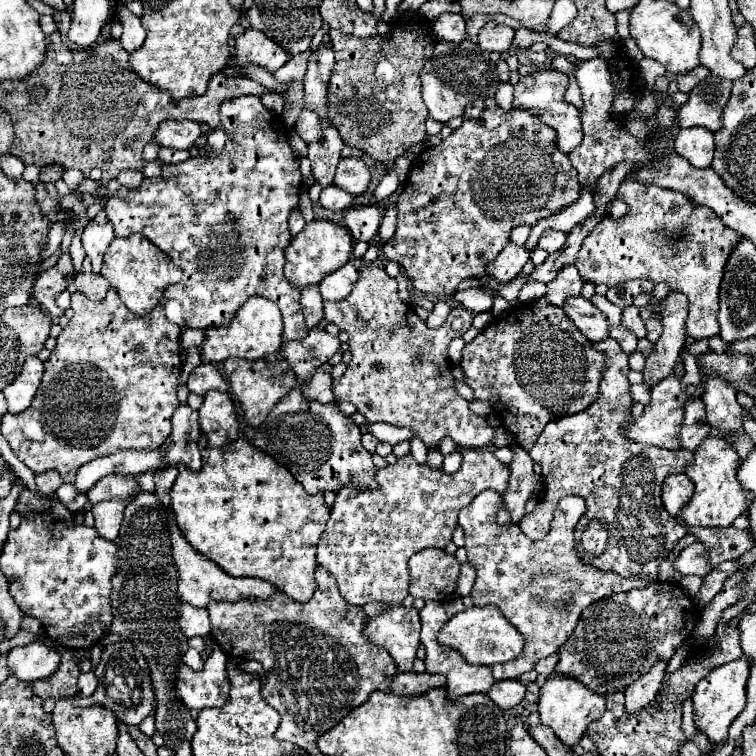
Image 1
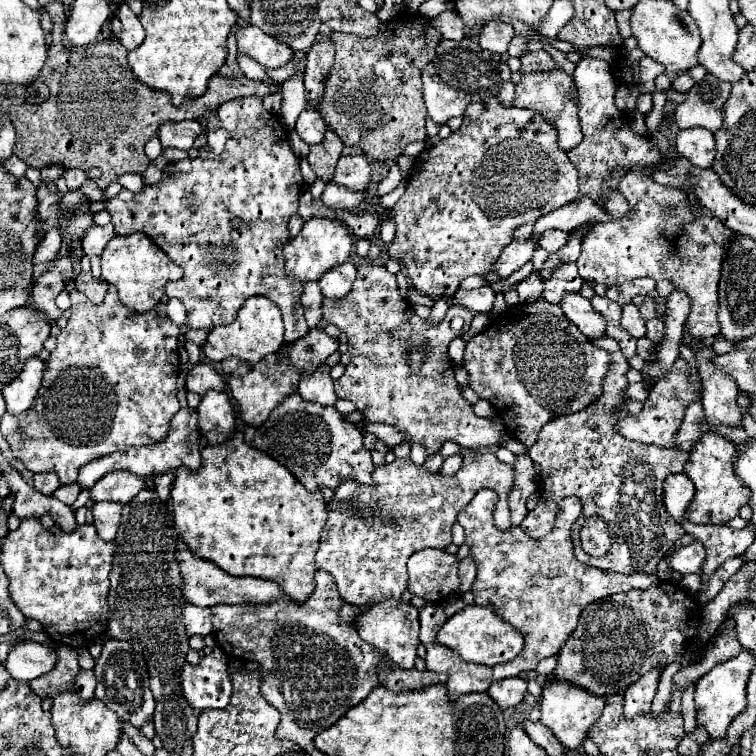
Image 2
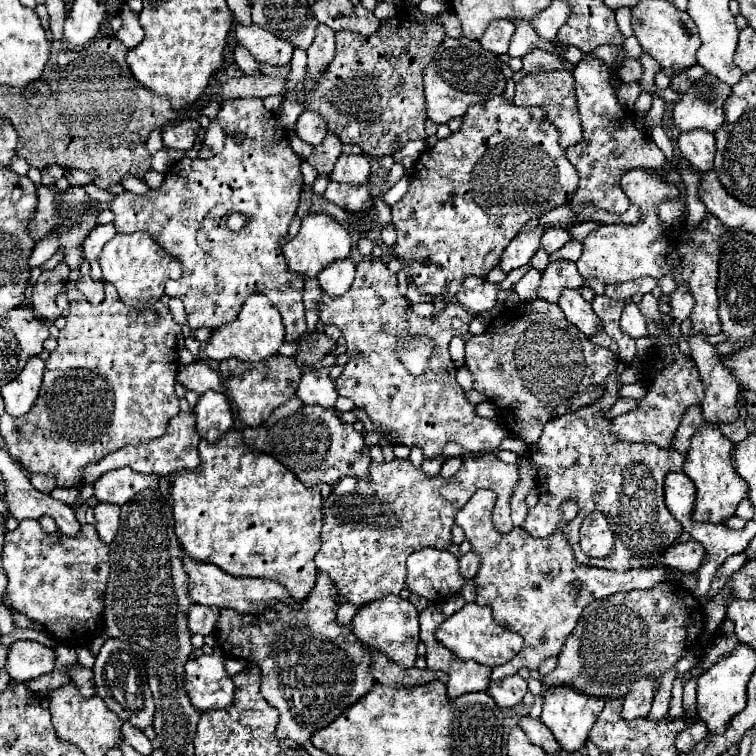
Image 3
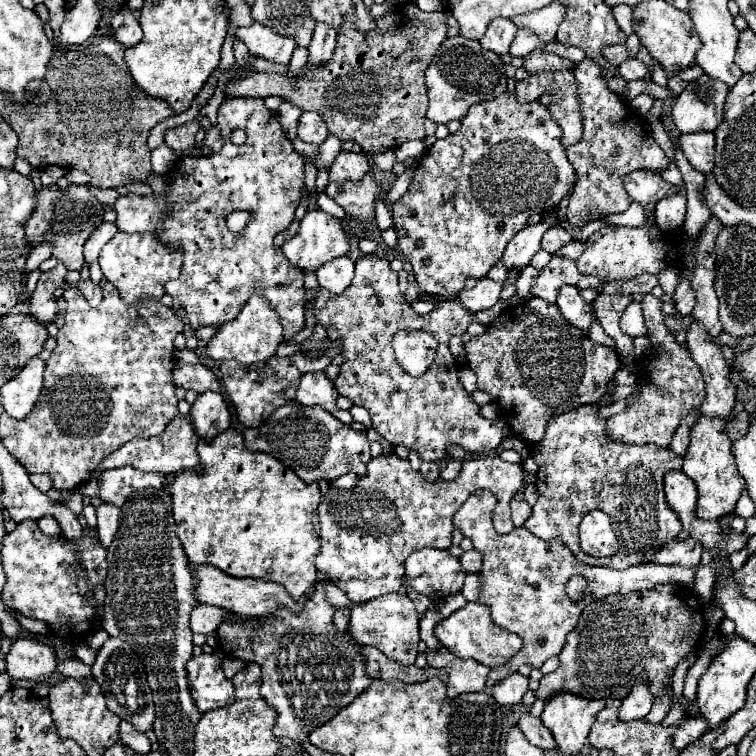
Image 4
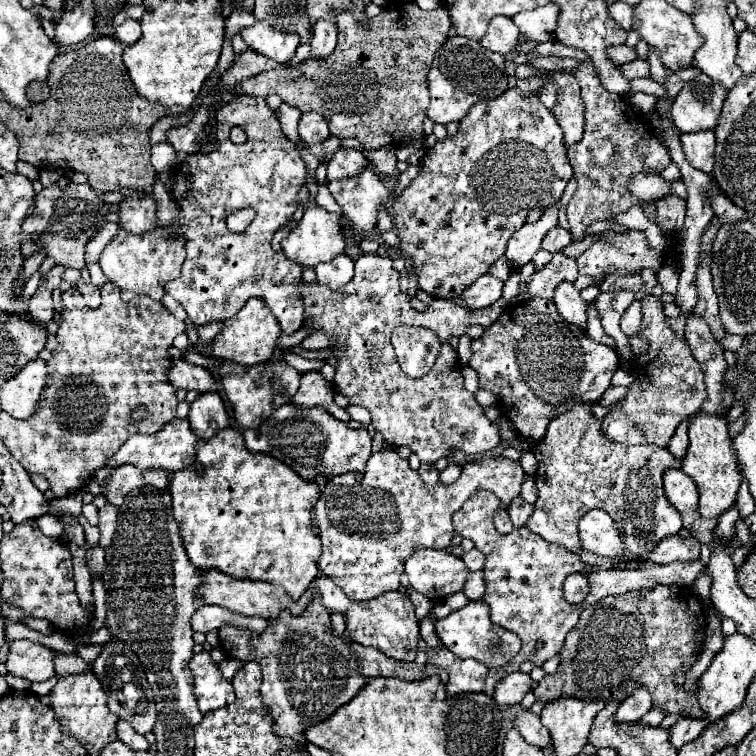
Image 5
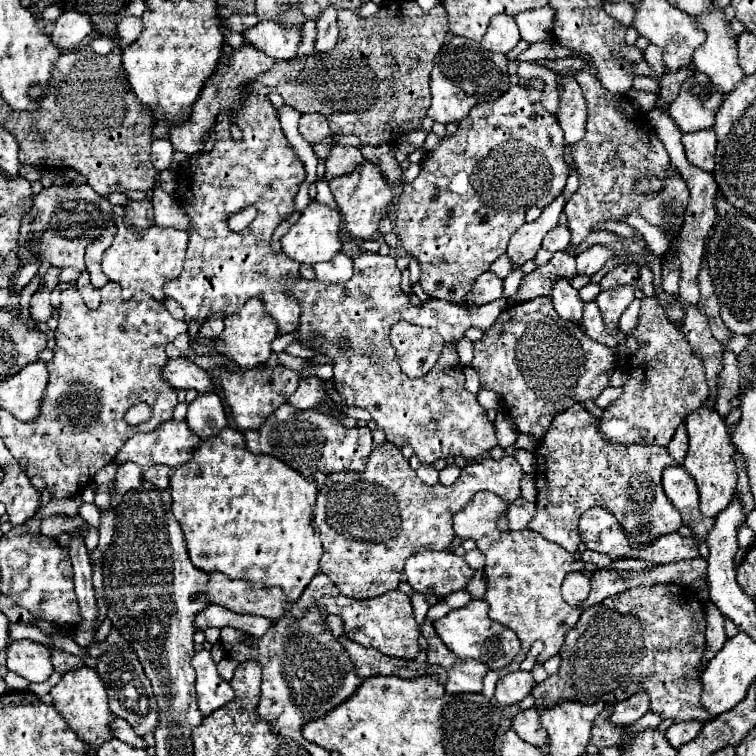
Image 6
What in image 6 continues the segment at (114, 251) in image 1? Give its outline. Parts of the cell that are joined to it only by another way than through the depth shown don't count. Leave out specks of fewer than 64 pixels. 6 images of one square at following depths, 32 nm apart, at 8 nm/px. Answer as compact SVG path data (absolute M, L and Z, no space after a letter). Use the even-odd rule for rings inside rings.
M116 216L114 222L116 222L118 232L114 236L112 246L104 254L104 260L102 260L104 274L108 276L108 280L118 282L122 286L122 296L124 298L132 298L136 292L146 292L154 300L164 302L162 284L166 280L176 278L182 272L188 234L184 230L160 228L160 226L134 230L134 228L126 226L120 216Z

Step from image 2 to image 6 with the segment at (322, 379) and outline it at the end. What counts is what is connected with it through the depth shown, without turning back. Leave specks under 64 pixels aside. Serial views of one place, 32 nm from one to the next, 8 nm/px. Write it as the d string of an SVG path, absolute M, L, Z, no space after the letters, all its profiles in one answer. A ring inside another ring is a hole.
M312 376L312 378L306 378L306 380L300 380L298 384L298 390L288 398L288 404L298 408L298 410L308 410L316 404L320 404L324 396L324 388L322 388L322 380Z

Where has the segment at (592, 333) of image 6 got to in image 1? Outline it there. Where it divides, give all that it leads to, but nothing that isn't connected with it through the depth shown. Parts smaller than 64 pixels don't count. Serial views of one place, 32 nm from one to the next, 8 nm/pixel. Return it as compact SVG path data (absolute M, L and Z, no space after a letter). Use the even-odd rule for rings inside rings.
M612 338L596 342L594 348L608 356L600 396L586 410L562 416L544 426L536 446L530 450L532 460L542 468L544 490L536 508L520 522L520 530L528 534L530 540L542 540L550 532L550 520L554 518L558 500L576 494L586 502L586 514L574 530L576 550L582 562L620 576L648 576L650 580L658 580L660 562L668 558L676 542L686 534L686 528L668 516L662 504L662 482L670 474L684 472L684 466L692 460L692 452L636 444L622 434L622 424L630 418L632 404L632 396L628 394L628 356ZM590 518L604 520L608 528L610 548L602 556L592 556L580 548L580 532Z

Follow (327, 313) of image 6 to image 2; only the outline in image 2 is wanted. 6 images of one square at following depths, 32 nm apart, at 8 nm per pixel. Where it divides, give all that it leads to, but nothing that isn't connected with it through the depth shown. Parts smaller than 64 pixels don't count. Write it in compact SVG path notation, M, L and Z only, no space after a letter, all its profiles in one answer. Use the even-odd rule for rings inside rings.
M364 262L362 266L358 266L358 274L356 274L352 290L344 298L338 298L338 300L324 298L322 312L324 312L322 320L326 324L338 326L340 332L344 332L348 336L350 364L346 366L344 374L338 380L334 380L334 390L336 390L338 398L352 400L356 404L356 408L370 422L390 424L396 430L404 432L406 434L404 442L422 444L426 448L428 456L438 454L446 440L454 440L456 444L460 444L462 448L472 450L472 452L494 452L500 446L500 438L506 434L504 424L500 424L500 420L480 418L472 412L470 402L462 396L462 390L460 390L458 382L454 380L454 362L448 356L450 340L466 334L468 328L470 328L470 322L472 322L474 314L468 312L468 308L462 308L462 306L454 304L454 306L448 308L442 322L432 324L426 319L420 318L412 310L412 306L398 294L396 276L390 274L386 270L386 266L374 264L374 262ZM419 344L428 344L430 354L428 354L428 360L424 362L422 372L414 374L414 372L410 372L410 368L406 364L406 358L409 350L416 348Z

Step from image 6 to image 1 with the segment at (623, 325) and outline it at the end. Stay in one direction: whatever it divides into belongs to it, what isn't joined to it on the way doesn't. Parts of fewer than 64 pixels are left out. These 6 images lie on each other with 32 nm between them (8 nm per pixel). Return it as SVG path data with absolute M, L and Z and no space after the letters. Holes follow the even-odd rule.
M628 306L628 308L624 308L622 324L624 324L624 326L626 326L634 336L638 336L638 338L646 336L646 326L644 326L644 322L642 322L640 312L638 312L636 306Z

